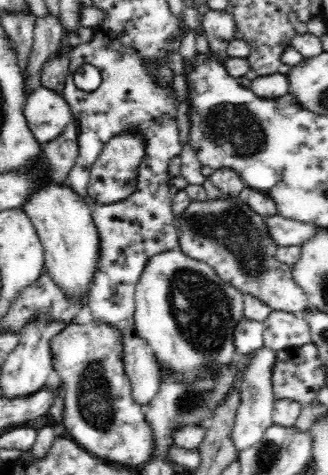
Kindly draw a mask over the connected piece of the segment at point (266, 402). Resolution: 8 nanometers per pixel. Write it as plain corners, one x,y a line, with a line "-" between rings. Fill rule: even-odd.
262,347
254,353
251,353
251,364
249,372
245,374
241,382
241,404
237,408
237,414
232,430
232,441
236,448
247,450
249,447
257,444
270,426
273,426
273,393
270,383
270,370
273,366
275,351

